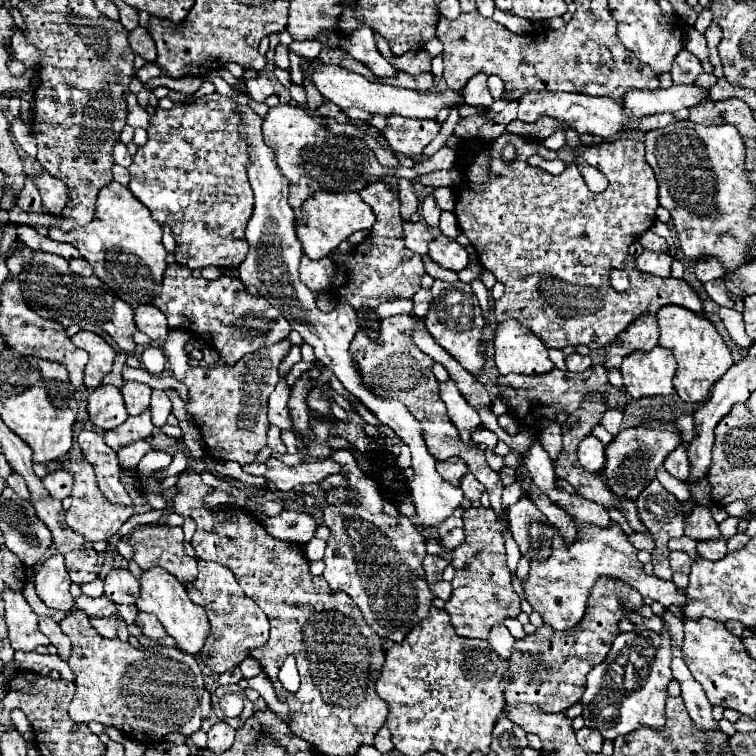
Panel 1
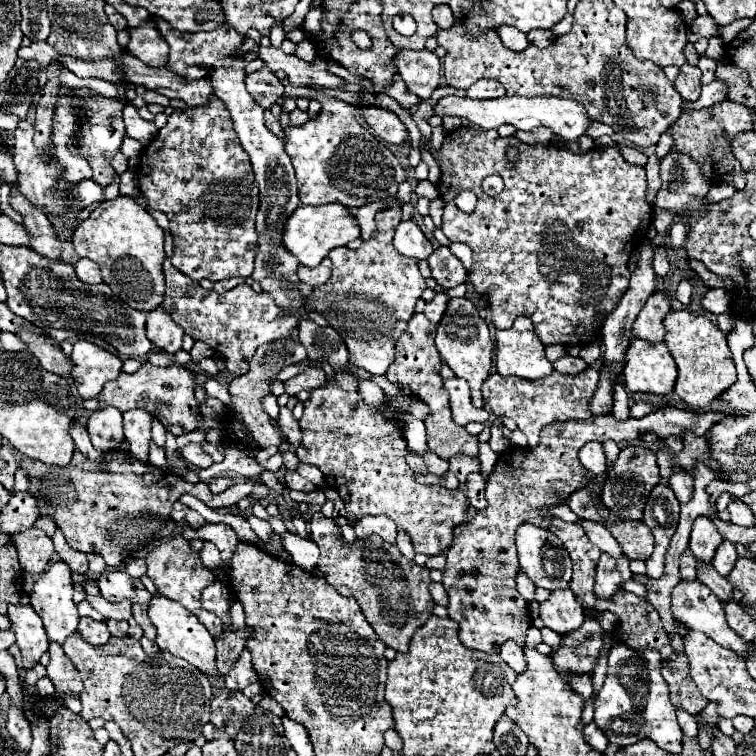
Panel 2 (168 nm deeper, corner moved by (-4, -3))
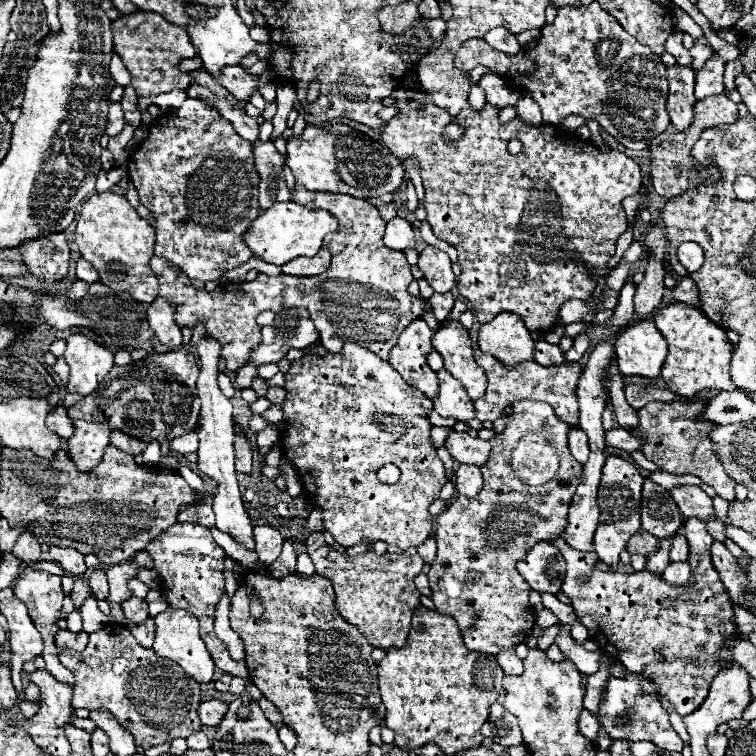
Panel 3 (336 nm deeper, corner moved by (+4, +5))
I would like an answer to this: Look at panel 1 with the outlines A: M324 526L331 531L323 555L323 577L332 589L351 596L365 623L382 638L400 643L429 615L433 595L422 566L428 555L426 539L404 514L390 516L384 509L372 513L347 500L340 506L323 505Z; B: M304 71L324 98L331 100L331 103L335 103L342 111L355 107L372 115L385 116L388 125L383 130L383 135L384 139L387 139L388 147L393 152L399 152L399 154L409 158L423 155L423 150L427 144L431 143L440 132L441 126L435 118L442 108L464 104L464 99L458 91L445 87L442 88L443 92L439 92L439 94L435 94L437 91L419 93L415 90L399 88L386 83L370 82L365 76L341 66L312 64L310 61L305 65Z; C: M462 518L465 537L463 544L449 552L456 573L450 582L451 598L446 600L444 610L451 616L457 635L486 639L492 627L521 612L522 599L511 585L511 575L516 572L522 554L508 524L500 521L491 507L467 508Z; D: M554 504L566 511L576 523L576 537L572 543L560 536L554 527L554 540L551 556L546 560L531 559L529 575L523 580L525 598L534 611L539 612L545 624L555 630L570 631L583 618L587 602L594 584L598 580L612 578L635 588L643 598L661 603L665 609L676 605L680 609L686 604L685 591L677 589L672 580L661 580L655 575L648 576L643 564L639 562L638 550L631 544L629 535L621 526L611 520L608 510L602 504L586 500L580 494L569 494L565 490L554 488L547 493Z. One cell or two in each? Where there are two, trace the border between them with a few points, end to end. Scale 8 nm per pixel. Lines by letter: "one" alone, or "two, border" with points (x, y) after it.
A: one
B: two, border (386, 117), (396, 114), (405, 117), (434, 119)
C: two, border (505, 523), (501, 535), (505, 548), (506, 566), (512, 572)
D: two, border (573, 520), (575, 518), (584, 524), (596, 523), (602, 526), (606, 526), (611, 520)

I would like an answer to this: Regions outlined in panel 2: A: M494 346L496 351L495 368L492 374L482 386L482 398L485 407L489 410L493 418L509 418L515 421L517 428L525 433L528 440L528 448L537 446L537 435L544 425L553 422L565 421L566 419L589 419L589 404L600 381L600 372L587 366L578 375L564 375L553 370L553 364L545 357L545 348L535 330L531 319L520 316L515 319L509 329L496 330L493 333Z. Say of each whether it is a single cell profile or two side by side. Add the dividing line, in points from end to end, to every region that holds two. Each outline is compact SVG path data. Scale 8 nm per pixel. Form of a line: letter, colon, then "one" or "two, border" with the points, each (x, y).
A: two, border (495, 372), (502, 375), (516, 375), (530, 380), (553, 372)

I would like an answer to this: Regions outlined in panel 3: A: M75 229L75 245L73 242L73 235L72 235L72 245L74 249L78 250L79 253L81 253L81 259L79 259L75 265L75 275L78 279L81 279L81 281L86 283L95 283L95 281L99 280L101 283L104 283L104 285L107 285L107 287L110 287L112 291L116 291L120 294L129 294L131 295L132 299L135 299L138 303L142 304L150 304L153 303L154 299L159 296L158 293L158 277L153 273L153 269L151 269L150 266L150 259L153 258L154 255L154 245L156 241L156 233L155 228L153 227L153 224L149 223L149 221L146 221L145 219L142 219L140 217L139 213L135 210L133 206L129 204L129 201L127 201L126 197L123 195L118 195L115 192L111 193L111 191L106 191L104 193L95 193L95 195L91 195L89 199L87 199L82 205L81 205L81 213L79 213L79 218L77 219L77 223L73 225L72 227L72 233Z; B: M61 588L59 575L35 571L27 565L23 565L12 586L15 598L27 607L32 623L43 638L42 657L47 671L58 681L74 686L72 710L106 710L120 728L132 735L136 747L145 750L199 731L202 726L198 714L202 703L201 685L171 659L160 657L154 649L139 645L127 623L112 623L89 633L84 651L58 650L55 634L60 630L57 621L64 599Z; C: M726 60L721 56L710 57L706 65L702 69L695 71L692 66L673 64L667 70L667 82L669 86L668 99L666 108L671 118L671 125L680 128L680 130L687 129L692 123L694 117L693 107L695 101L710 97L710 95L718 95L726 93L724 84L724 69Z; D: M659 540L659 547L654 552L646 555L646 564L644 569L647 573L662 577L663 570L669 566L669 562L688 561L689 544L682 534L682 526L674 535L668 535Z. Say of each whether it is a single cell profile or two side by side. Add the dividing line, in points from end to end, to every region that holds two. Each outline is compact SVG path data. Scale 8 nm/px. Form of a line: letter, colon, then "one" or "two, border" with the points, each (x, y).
A: two, border (81, 258), (84, 258), (96, 270), (98, 279)
B: two, border (59, 651), (57, 653), (58, 659), (73, 676), (74, 685)
C: two, border (696, 71), (693, 94), (697, 100)
D: two, border (681, 534), (670, 544), (668, 552), (670, 560)

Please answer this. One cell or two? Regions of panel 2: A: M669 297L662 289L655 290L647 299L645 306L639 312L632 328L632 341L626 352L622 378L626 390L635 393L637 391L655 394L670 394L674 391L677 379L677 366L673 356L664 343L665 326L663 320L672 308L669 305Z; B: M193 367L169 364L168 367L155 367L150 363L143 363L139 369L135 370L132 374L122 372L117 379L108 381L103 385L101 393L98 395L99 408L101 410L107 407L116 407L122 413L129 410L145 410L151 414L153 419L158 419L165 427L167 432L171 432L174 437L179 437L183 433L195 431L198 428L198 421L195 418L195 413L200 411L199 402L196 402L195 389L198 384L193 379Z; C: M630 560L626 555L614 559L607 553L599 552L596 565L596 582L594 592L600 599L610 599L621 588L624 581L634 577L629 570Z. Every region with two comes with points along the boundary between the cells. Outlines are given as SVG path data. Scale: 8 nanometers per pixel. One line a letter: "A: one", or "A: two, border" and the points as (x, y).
A: two, border (633, 339), (642, 338), (648, 342), (663, 342)
B: one
C: one

